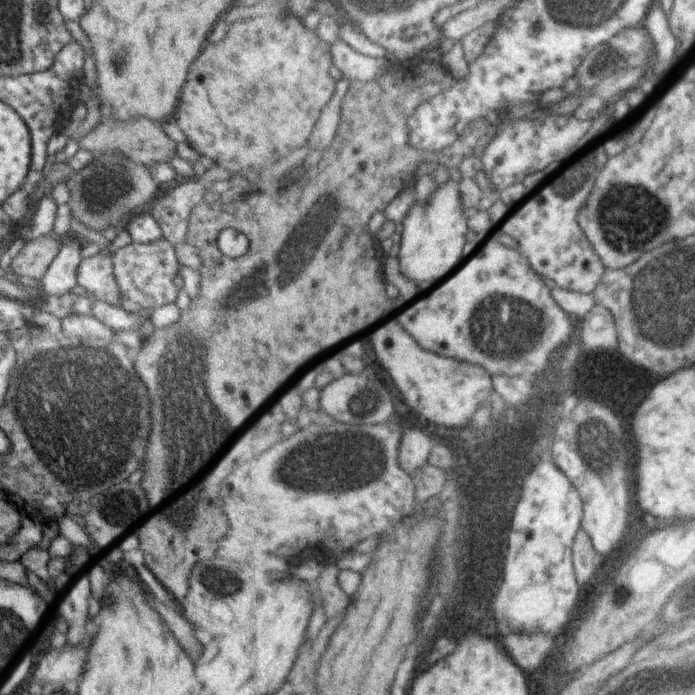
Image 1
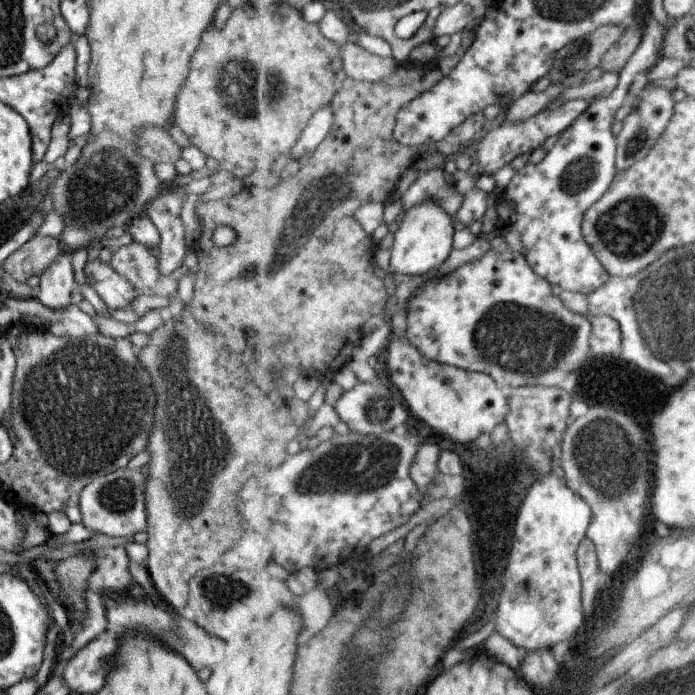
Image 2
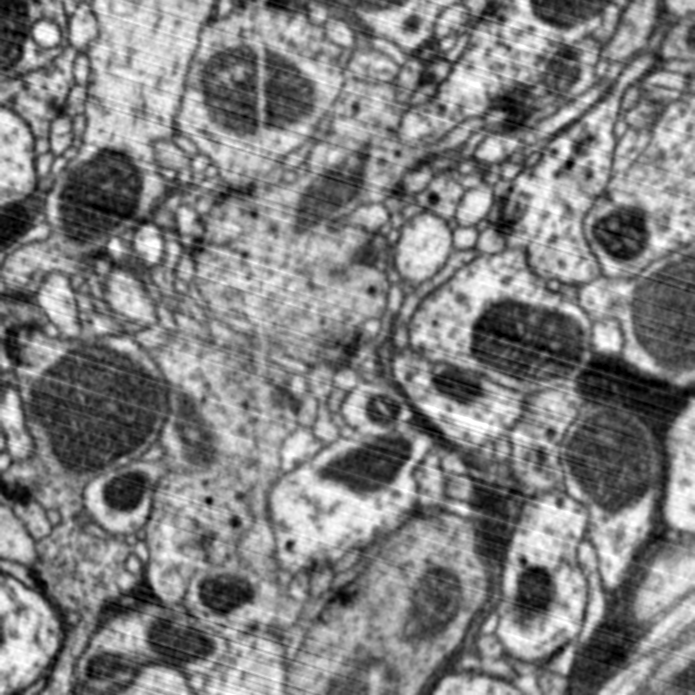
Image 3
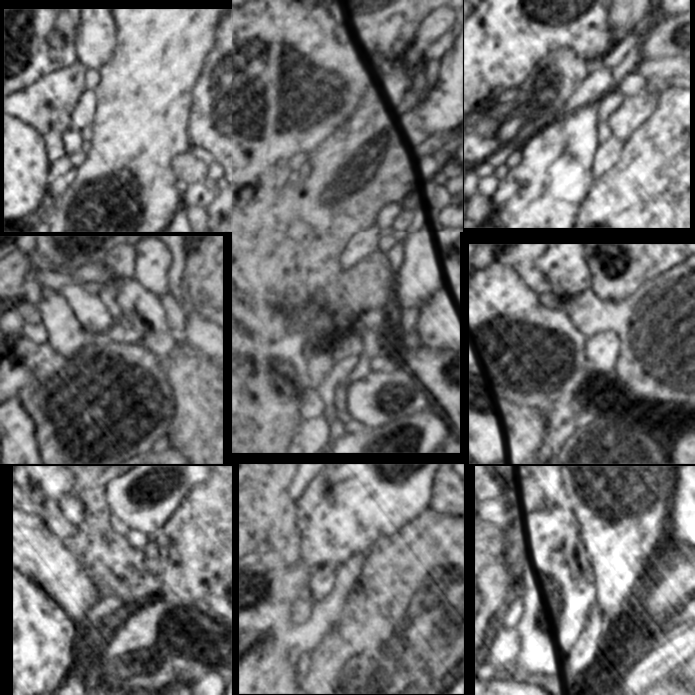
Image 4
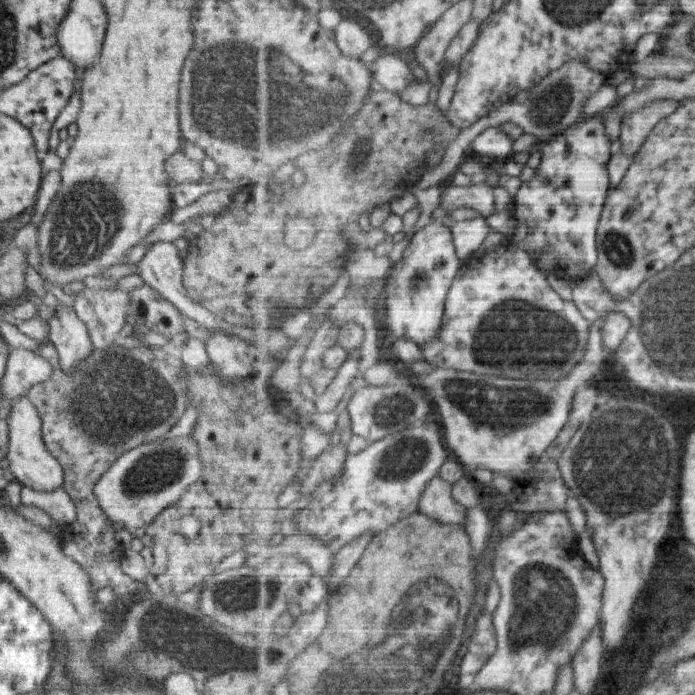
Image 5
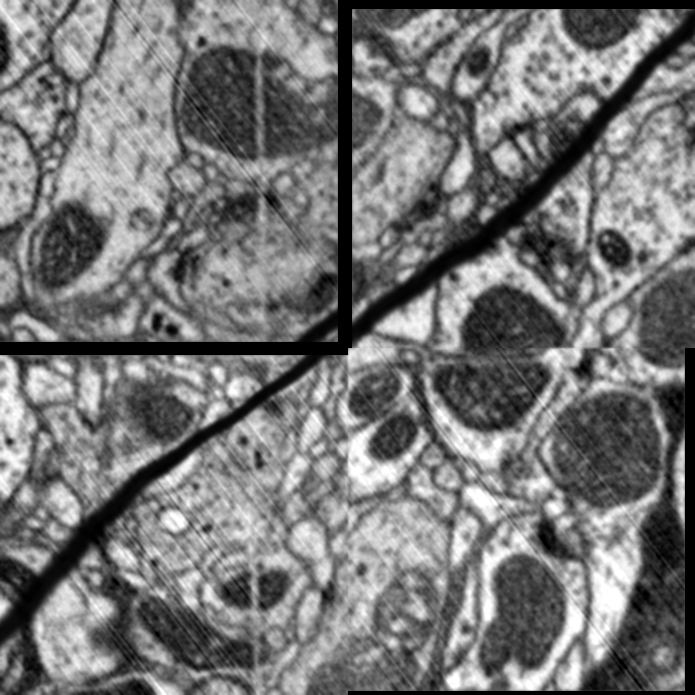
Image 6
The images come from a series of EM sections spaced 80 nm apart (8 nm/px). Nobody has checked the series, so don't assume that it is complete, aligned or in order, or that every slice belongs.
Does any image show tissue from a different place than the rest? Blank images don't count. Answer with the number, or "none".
none

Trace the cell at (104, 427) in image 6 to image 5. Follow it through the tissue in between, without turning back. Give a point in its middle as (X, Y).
(121, 397)

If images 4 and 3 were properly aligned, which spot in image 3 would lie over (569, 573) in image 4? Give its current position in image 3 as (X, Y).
(572, 567)

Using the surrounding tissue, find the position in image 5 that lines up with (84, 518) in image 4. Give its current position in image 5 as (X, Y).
(68, 517)

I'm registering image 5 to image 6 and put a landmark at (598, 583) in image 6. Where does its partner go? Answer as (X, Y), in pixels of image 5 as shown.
(612, 591)

